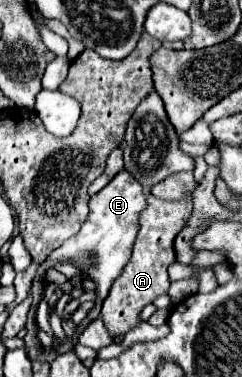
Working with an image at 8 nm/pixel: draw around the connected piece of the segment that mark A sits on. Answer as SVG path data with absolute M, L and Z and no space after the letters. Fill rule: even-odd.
M149 194L146 209L141 213L139 233L133 246L133 255L121 275L115 279L111 285L111 291L107 299L103 301L101 309L101 319L111 333L111 337L125 335L127 331L135 329L141 319L139 313L145 305L153 303L159 295L167 293L169 289L169 273L167 267L177 261L175 255L175 237L177 233L187 225L191 217L191 201L161 201L157 197Z

